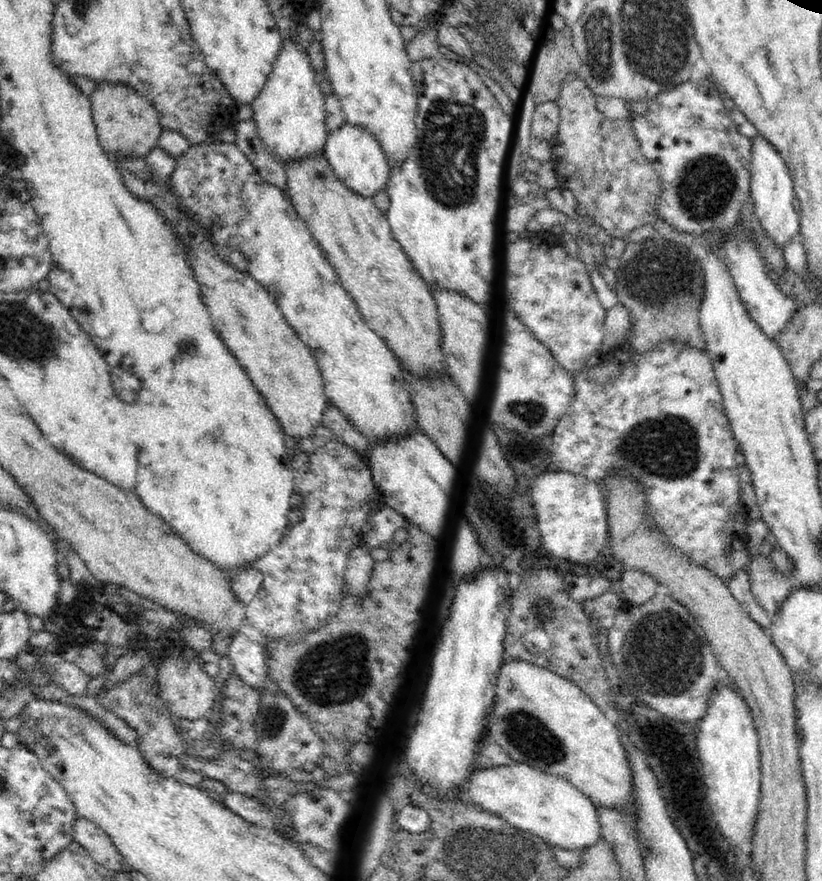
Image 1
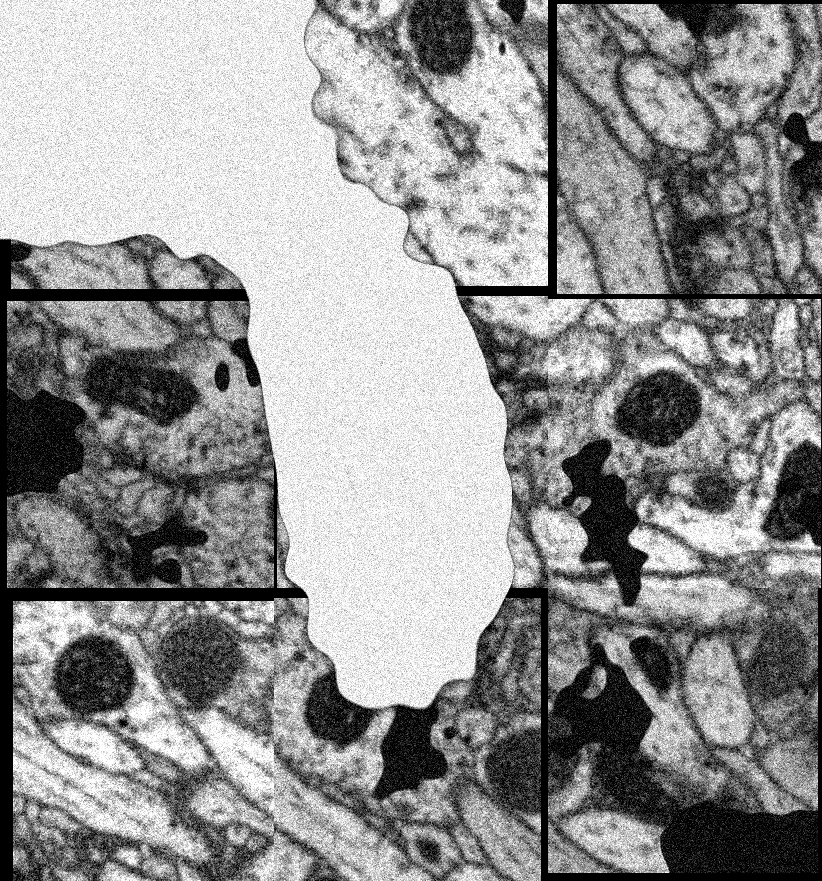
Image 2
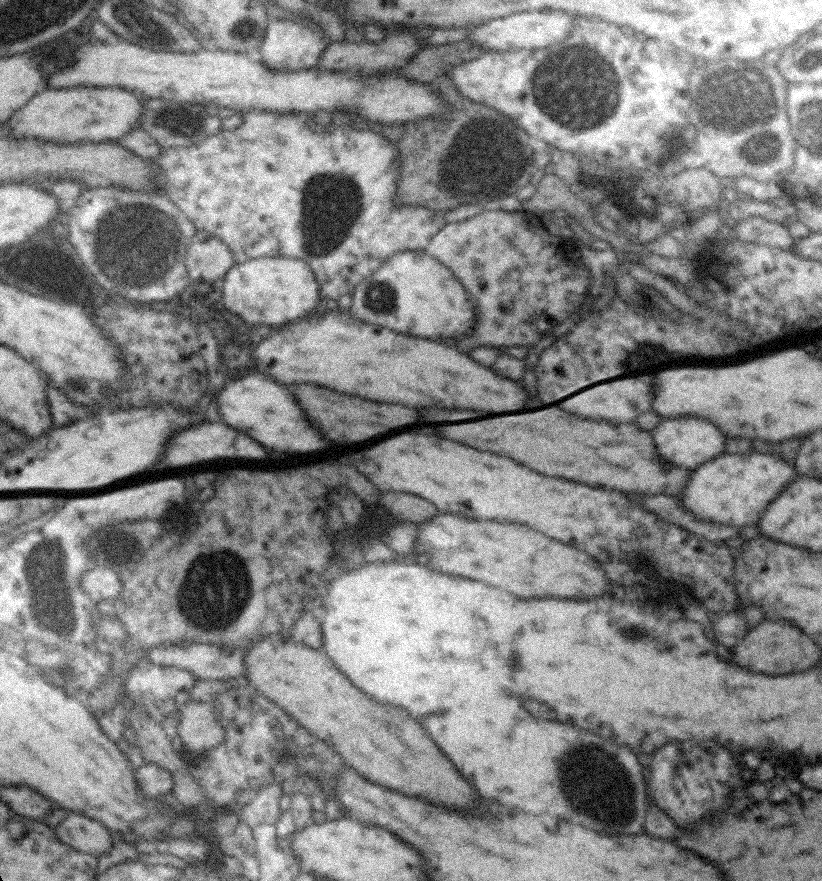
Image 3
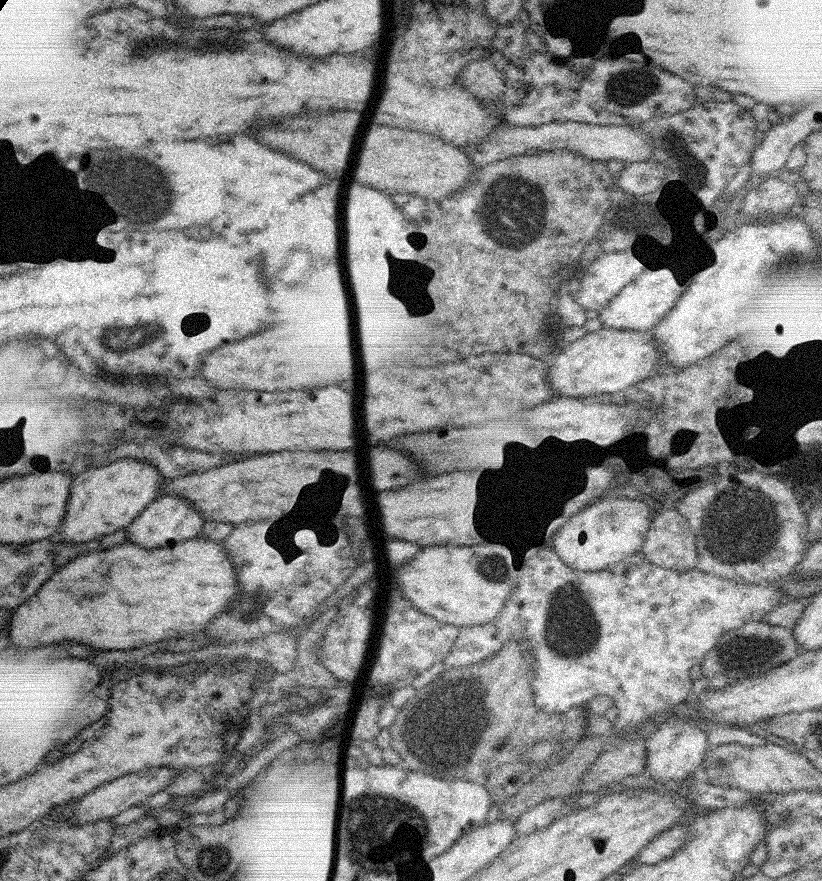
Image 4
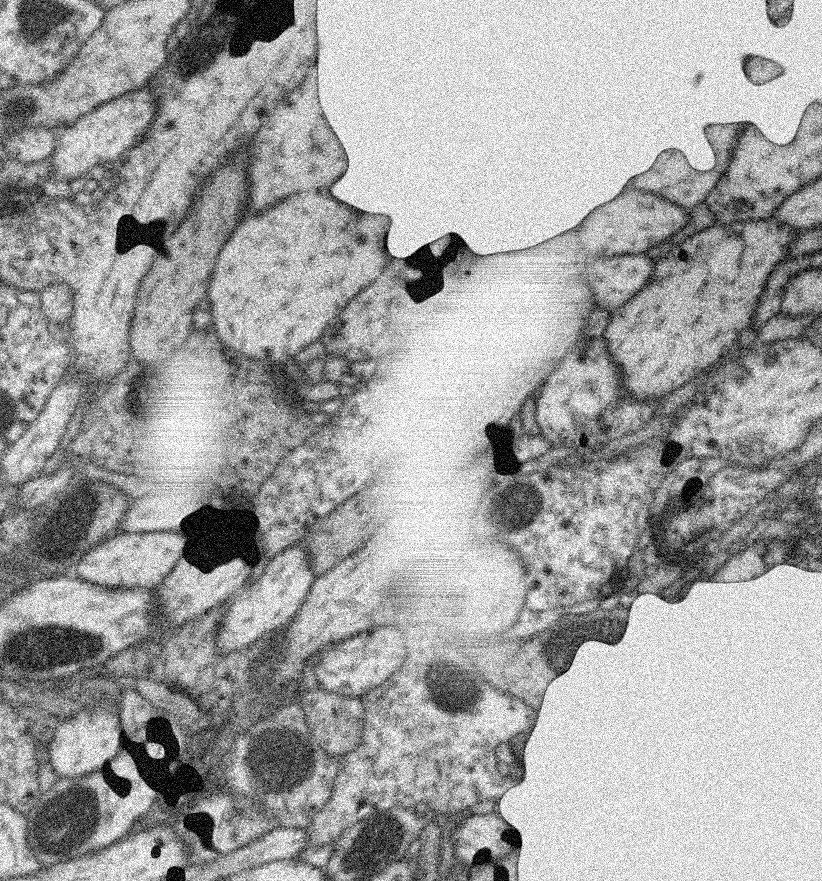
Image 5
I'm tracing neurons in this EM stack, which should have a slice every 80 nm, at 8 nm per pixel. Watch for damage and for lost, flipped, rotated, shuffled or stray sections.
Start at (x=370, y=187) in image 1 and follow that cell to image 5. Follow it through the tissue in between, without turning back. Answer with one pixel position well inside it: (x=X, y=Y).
(x=611, y=282)

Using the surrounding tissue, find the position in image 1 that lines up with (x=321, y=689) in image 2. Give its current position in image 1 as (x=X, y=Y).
(x=647, y=428)

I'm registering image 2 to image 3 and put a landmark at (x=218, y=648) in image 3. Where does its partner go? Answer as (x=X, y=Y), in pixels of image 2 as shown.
(x=688, y=357)

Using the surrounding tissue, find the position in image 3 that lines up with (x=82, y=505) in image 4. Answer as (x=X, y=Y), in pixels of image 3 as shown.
(x=746, y=498)

